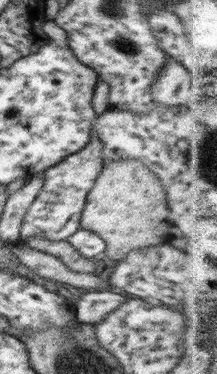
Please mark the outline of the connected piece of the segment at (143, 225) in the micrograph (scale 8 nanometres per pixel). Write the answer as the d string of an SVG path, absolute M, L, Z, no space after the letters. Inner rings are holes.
M140 160L105 161L103 171L88 192L86 205L81 213L81 228L97 233L105 241L107 248L104 253L111 260L120 261L133 250L162 243L166 229L172 225L168 219L170 209L166 205L166 193L162 187L158 187L158 177L148 169Z

